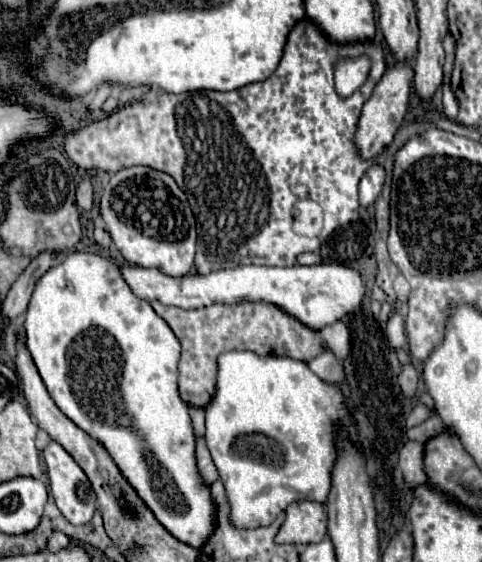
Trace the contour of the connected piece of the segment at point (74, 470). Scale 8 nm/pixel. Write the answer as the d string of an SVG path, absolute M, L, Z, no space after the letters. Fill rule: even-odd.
M52 441L46 449L44 449L44 461L48 465L48 473L50 473L50 491L56 499L56 507L62 511L62 515L72 523L72 525L86 525L90 523L94 511L96 511L96 493L92 491L92 485L88 481L88 477L84 475L84 471L80 469L80 465L70 457L70 453L58 445L56 441Z

